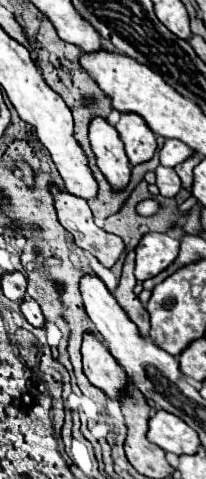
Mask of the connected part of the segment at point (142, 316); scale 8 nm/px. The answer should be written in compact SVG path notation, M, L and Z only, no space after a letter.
M130 251L126 255L126 261L124 261L124 269L122 269L122 277L120 277L120 283L114 291L114 297L116 301L120 303L120 307L126 311L126 315L138 325L140 333L142 335L148 335L150 331L150 323L146 319L146 313L142 309L142 303L140 299L134 295L134 285L136 285L136 279L134 279L134 251Z

